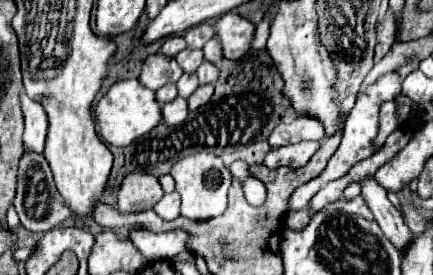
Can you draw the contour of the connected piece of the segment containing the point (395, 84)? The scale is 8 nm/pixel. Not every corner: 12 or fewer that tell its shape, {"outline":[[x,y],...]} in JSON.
{"outline":[[417,63],[383,75],[357,99],[325,171],[289,197],[285,215],[375,153],[379,105],[395,99]]}

